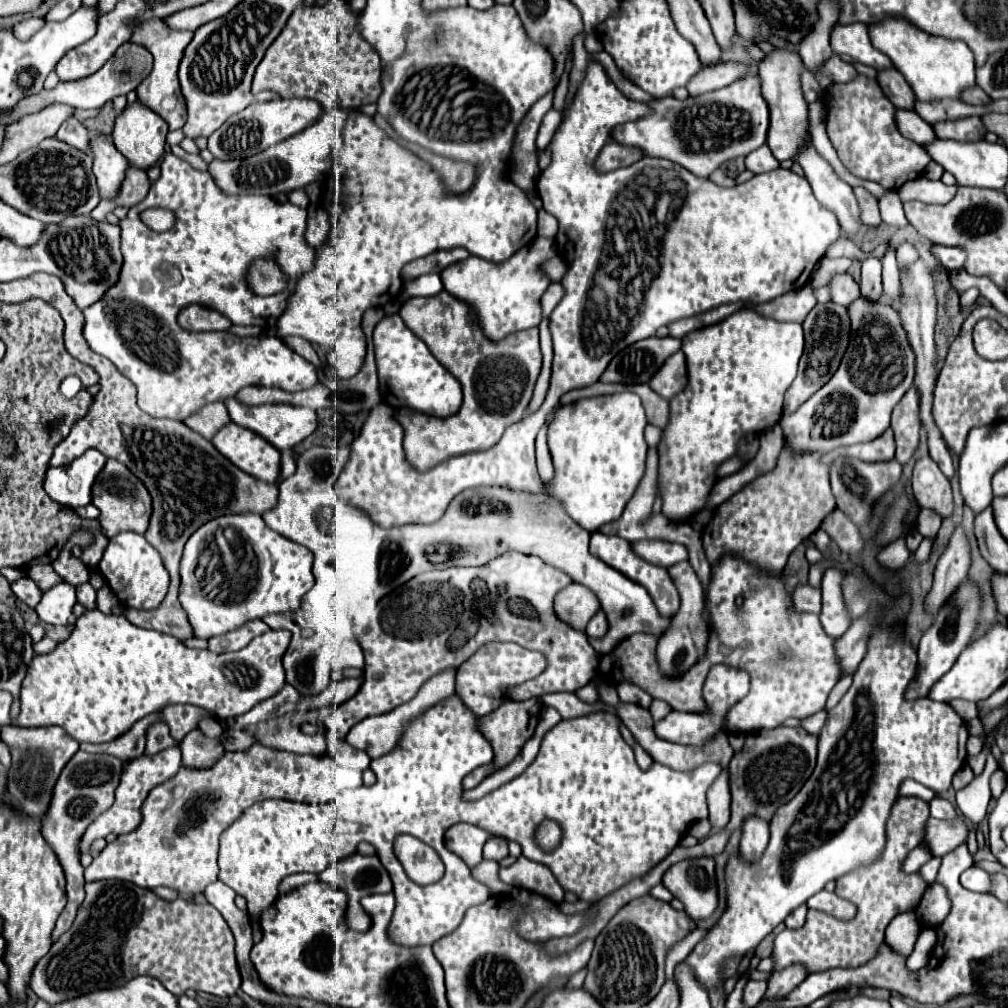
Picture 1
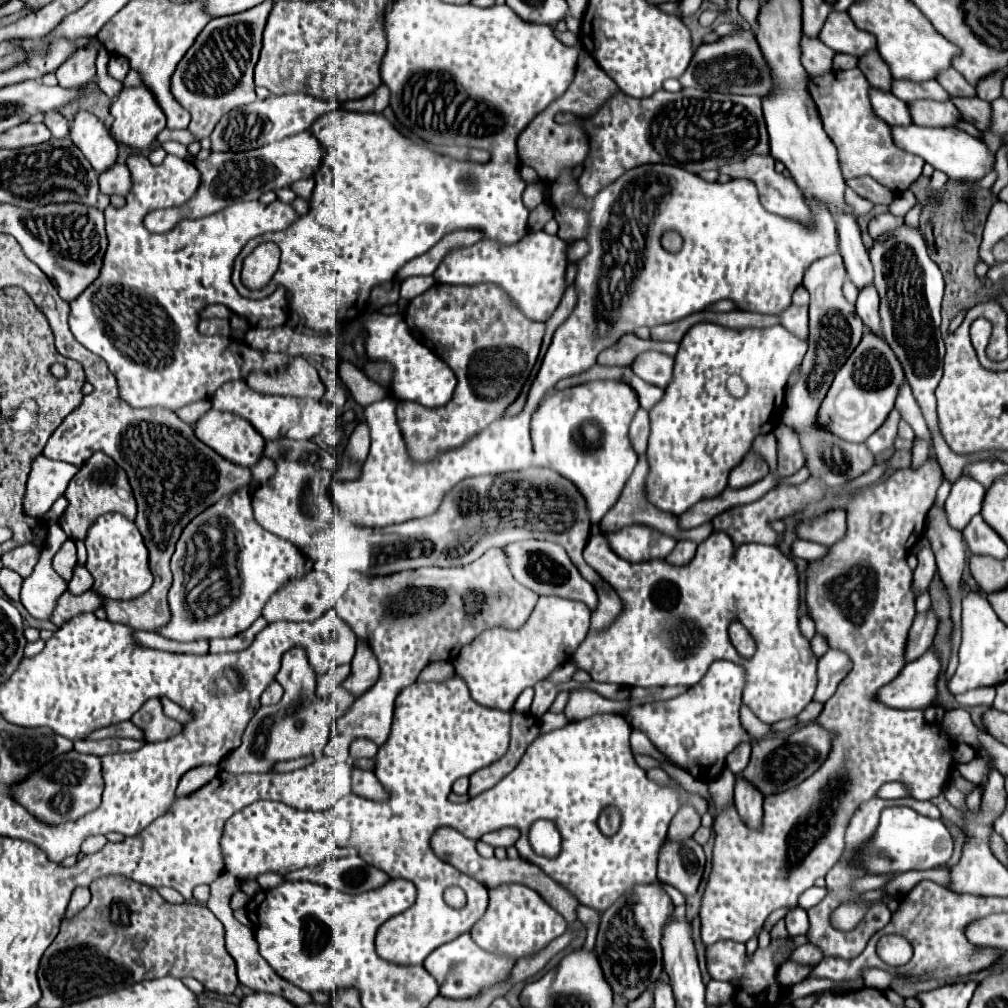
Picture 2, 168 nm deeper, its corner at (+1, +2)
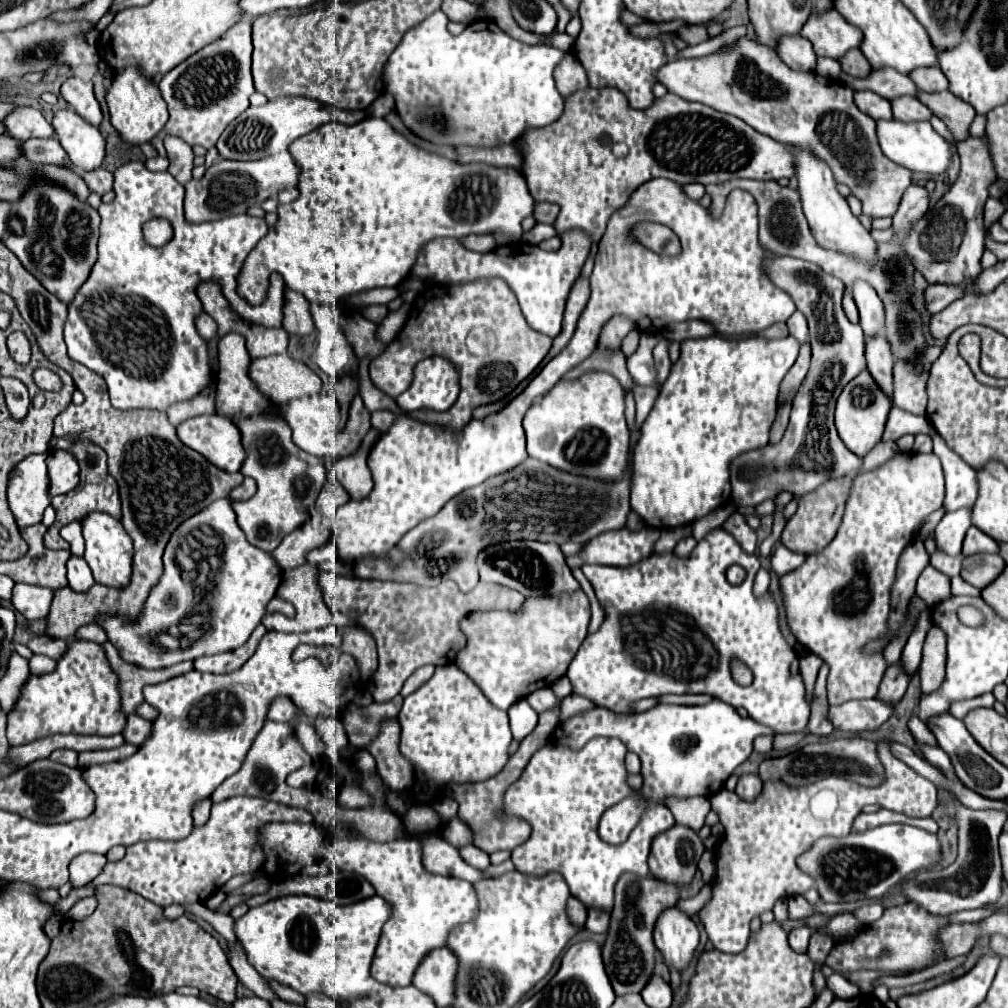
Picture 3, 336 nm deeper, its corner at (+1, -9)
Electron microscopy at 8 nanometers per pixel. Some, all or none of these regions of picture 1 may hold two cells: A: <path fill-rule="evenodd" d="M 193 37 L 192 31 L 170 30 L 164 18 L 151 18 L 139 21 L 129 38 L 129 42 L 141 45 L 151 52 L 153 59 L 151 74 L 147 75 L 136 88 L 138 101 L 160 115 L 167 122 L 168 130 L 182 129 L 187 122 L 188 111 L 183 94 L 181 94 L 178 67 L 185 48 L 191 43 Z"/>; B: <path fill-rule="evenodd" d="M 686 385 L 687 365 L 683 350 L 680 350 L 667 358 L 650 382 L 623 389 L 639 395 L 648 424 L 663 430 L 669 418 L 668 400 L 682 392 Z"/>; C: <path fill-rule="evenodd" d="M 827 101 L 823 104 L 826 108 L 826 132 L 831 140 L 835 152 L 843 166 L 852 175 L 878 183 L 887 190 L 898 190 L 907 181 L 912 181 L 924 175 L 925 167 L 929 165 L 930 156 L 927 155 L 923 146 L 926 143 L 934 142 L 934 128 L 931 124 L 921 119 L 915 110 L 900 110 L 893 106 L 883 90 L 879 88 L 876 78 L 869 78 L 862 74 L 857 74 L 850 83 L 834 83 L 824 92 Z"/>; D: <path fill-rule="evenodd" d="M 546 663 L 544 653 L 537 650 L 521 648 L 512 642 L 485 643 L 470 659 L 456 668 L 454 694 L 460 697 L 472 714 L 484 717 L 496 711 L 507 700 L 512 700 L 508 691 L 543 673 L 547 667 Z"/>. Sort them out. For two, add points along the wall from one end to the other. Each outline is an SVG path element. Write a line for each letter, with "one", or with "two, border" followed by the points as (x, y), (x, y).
A: one
B: two, border (648, 383), (657, 394), (667, 400)
C: two, border (896, 108), (894, 110), (894, 123), (898, 130), (906, 138), (922, 146)
D: one

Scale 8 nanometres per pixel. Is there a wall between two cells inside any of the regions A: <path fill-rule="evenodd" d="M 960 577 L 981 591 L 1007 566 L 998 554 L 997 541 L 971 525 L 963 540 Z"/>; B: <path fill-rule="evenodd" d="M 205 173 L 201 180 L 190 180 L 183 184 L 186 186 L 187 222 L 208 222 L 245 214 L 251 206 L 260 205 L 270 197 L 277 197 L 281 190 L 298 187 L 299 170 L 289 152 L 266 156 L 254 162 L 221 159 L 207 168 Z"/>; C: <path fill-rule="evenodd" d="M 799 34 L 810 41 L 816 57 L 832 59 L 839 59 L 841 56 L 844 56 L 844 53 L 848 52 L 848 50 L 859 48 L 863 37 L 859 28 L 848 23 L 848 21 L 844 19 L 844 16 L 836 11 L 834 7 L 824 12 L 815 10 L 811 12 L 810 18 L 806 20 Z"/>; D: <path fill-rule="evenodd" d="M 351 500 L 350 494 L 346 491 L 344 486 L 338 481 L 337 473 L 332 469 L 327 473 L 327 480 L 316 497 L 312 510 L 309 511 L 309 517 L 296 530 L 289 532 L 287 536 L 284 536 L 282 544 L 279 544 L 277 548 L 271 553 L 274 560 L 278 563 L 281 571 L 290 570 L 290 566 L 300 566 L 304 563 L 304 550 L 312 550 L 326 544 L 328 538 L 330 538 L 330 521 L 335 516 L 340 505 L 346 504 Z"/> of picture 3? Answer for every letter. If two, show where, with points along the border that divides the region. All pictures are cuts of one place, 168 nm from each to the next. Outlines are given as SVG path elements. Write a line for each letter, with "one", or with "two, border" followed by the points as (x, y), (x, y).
A: two, border (997, 554), (978, 552), (963, 556)
B: one
C: one
D: one

